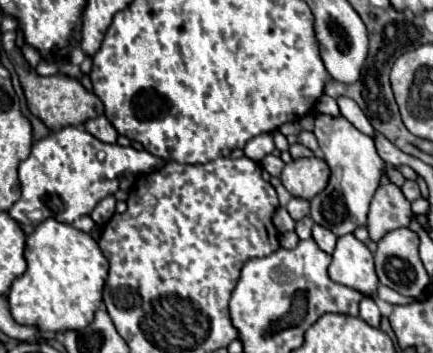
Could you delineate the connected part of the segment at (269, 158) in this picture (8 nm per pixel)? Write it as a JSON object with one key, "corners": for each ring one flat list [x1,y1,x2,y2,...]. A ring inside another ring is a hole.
{"corners":[[265,155,265,157,261,159,261,167,263,167,263,169,267,169,267,171,269,171,269,175,279,177,279,175,281,175,281,171,283,171,283,167,285,167,285,163,283,163,283,161,281,161,281,157,277,157,277,155]]}

